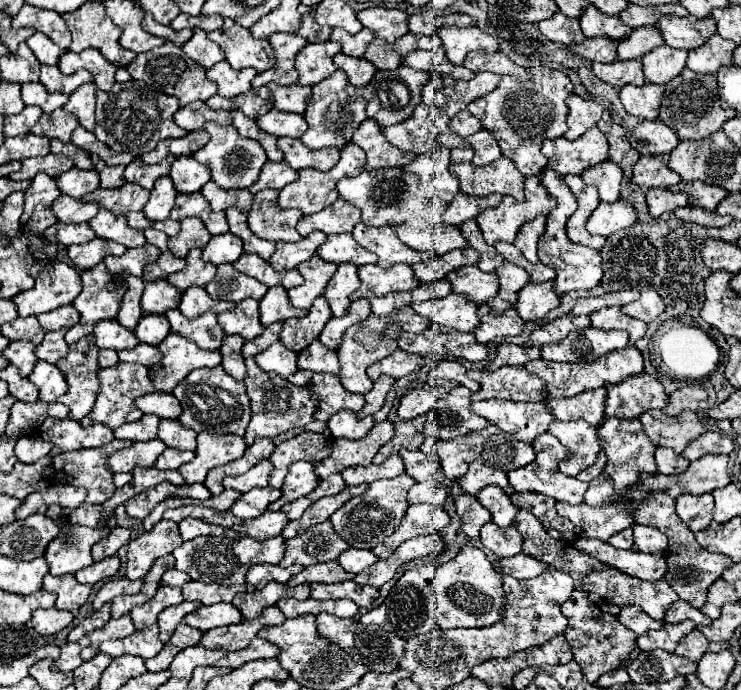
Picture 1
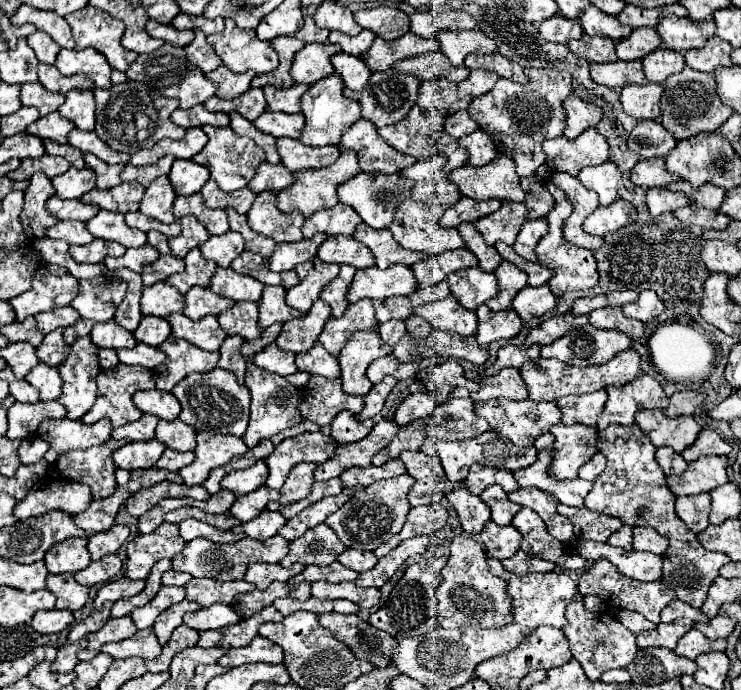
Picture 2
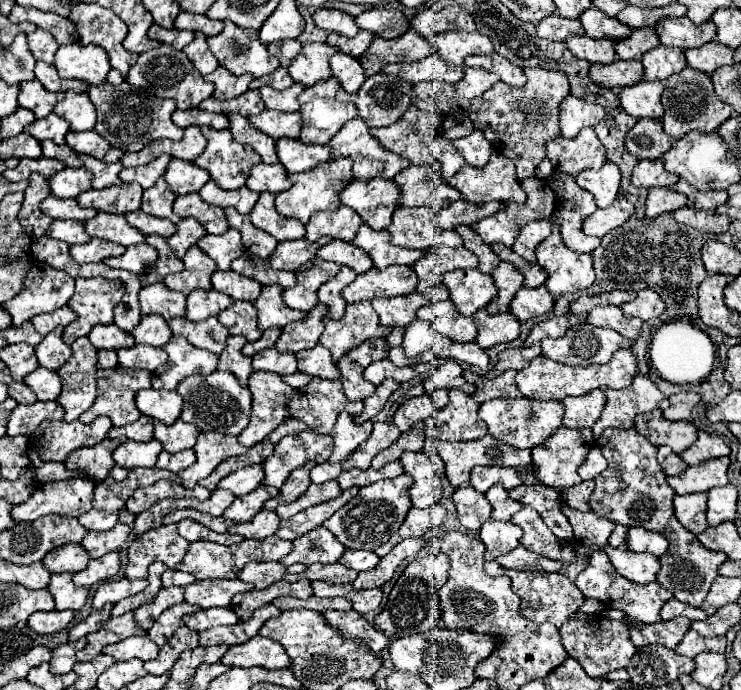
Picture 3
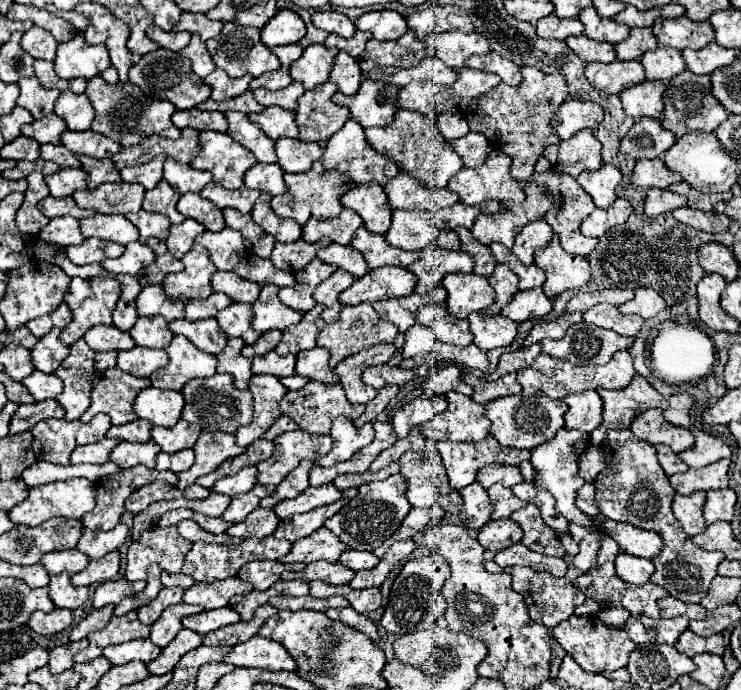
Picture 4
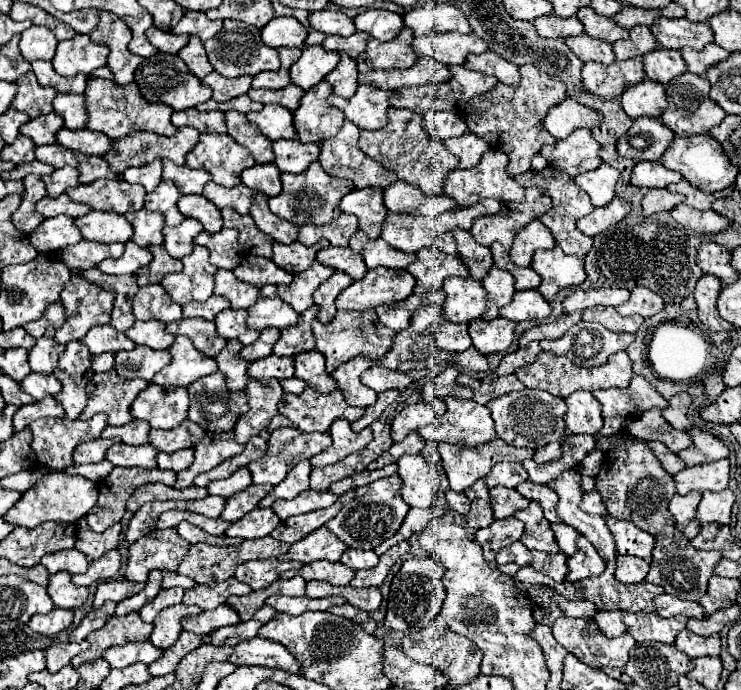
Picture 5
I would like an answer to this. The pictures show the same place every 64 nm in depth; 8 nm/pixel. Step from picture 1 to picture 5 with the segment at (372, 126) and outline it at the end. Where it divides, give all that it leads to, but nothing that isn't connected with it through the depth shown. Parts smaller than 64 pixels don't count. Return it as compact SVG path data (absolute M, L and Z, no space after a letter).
M346 120L336 136L332 136L332 138L328 138L328 140L322 142L318 162L322 164L322 168L324 168L328 174L352 180L356 188L368 188L368 186L386 188L388 184L392 184L392 182L396 180L396 172L384 168L382 164L376 164L376 160L372 160L370 156L366 156L366 154L360 150L360 146L358 146L358 136L360 136L360 128L358 128L356 124L352 124L350 120Z

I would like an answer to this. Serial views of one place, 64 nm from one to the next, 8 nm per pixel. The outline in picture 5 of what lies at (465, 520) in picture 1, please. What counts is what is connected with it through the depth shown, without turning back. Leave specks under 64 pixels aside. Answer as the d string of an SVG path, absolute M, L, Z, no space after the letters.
M484 480L474 482L470 488L464 490L464 494L470 500L470 510L466 514L468 526L474 530L490 526L494 522L494 516L492 516L492 506L490 506L488 486L484 484Z

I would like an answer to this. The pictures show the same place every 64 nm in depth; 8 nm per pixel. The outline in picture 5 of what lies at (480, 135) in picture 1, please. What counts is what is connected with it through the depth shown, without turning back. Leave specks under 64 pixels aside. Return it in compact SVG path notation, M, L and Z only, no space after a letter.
M466 132L464 136L458 138L444 140L444 144L454 156L460 158L460 168L474 168L474 164L480 162L482 154L490 148L486 140L482 140L472 132Z

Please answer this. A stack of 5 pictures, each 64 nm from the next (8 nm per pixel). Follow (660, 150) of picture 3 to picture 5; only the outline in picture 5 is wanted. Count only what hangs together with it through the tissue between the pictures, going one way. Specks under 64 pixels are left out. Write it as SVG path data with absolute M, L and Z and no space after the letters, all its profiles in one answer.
M636 118L630 130L618 140L618 154L624 158L640 160L662 160L662 154L674 140L670 128L658 118Z

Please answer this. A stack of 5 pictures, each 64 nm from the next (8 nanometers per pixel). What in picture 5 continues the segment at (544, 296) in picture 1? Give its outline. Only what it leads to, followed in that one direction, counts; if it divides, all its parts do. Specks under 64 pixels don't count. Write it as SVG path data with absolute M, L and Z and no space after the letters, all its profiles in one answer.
M524 290L514 294L512 302L500 310L500 316L512 322L520 322L520 320L548 318L550 312L552 312L550 304L544 300L544 296L538 290Z

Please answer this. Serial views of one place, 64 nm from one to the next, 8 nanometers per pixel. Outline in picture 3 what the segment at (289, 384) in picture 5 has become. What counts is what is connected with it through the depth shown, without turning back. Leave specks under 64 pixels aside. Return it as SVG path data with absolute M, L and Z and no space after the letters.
M294 372L294 374L290 374L290 376L282 376L282 380L284 380L286 384L290 384L292 388L302 388L302 386L306 386L306 384L310 382L310 378L308 378L306 374L302 374L302 372Z

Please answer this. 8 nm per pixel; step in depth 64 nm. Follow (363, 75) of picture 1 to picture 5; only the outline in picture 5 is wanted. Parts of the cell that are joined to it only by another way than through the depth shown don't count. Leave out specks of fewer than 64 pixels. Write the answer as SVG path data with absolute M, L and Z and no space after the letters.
M340 54L338 66L326 78L334 86L334 94L342 98L350 98L358 88L358 70L356 60L348 54Z

